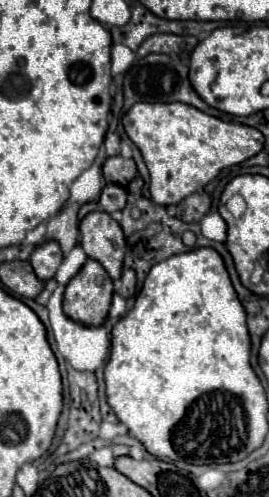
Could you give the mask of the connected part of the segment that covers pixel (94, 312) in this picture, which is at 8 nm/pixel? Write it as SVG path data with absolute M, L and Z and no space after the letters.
M87 259L79 273L67 283L63 311L83 325L101 325L113 297L113 281L99 261Z

